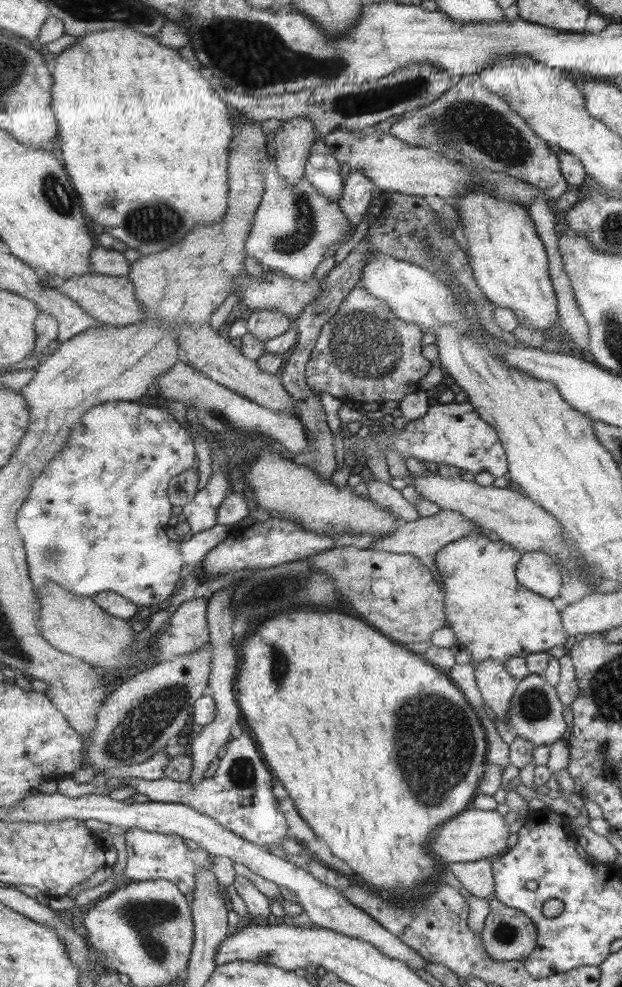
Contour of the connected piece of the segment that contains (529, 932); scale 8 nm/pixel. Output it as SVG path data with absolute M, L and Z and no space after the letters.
M494 897L486 900L489 914L485 917L484 927L480 934L480 942L484 952L493 960L524 961L533 950L536 941L535 925L519 910L509 908Z

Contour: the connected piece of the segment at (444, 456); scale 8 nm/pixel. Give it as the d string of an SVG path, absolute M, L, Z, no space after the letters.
M468 401L456 403L437 403L429 406L427 413L422 418L411 420L401 430L397 429L396 435L385 434L380 431L377 435L378 446L382 453L385 444L405 461L407 456L413 456L419 461L425 460L433 464L454 466L459 470L469 470L472 475L478 472L487 472L494 478L506 477L508 472L507 455L500 442L496 429L480 419Z

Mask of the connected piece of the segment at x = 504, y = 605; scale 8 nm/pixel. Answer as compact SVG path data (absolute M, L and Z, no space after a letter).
M469 533L449 543L433 557L439 586L445 588L444 614L448 618L450 630L456 643L466 648L471 664L495 660L509 661L511 658L523 658L529 654L545 653L554 646L563 645L565 631L561 627L560 612L550 599L543 598L527 590L516 578L516 566L522 553L509 543L491 541L486 535Z

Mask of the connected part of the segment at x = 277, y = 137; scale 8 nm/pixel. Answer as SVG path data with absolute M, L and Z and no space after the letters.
M303 117L290 118L274 133L277 174L286 185L295 184L304 177L309 149L317 138L314 124Z

